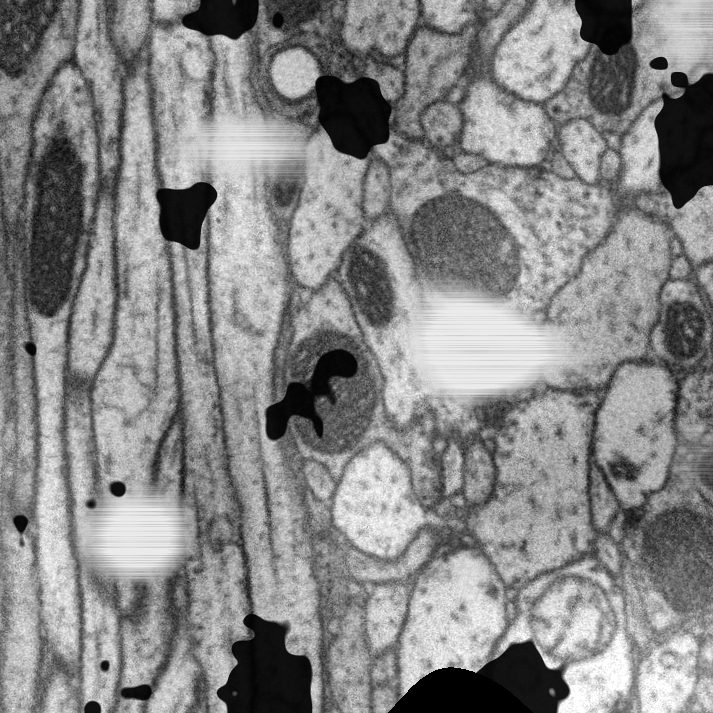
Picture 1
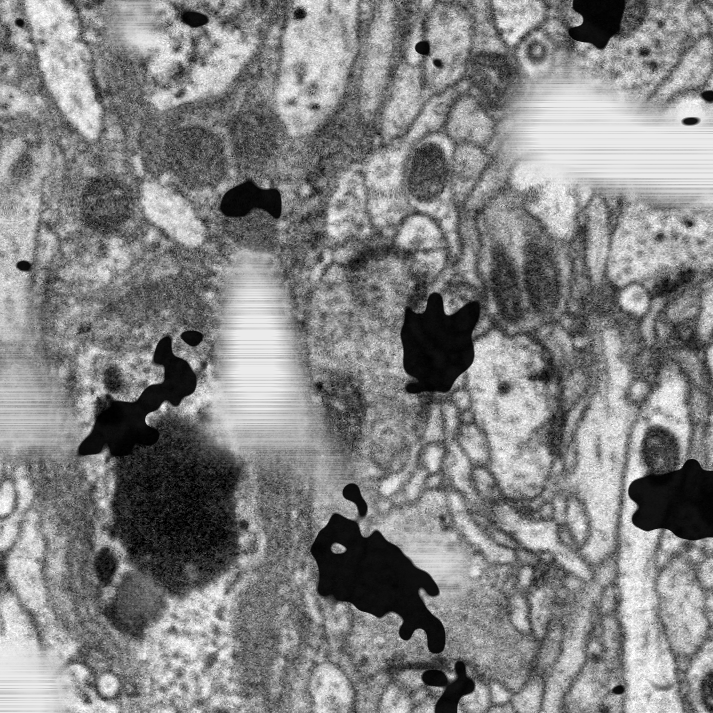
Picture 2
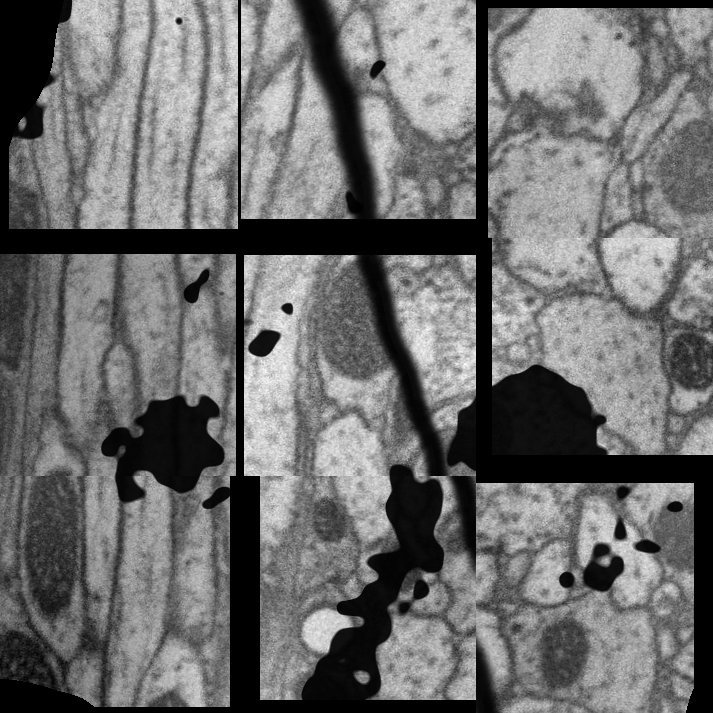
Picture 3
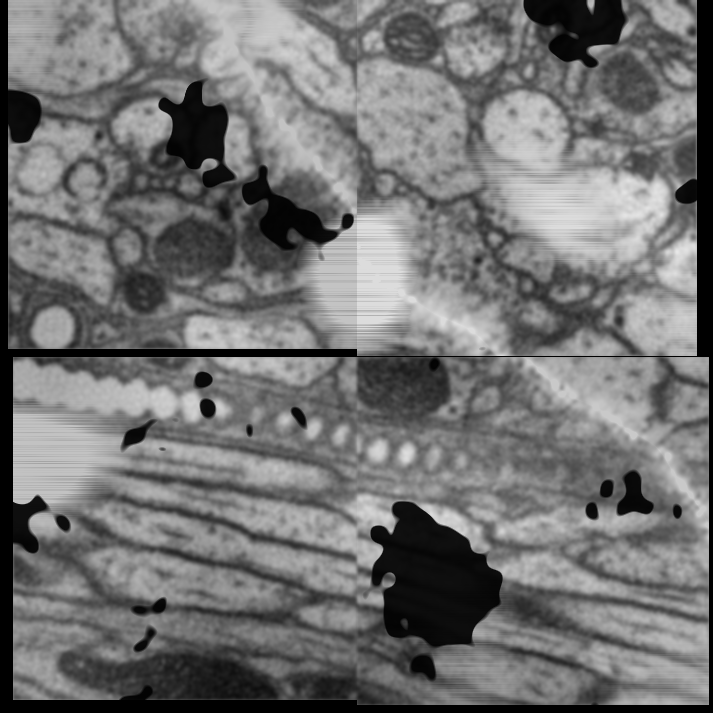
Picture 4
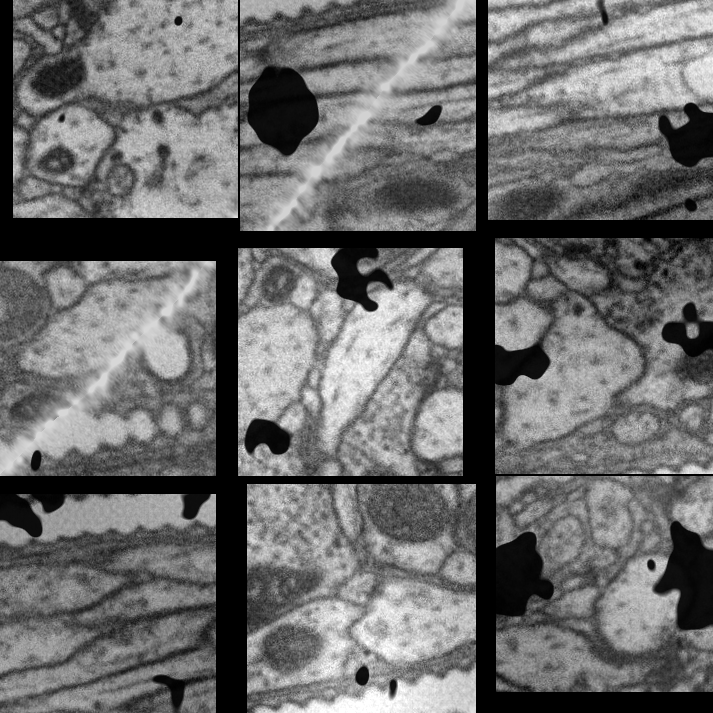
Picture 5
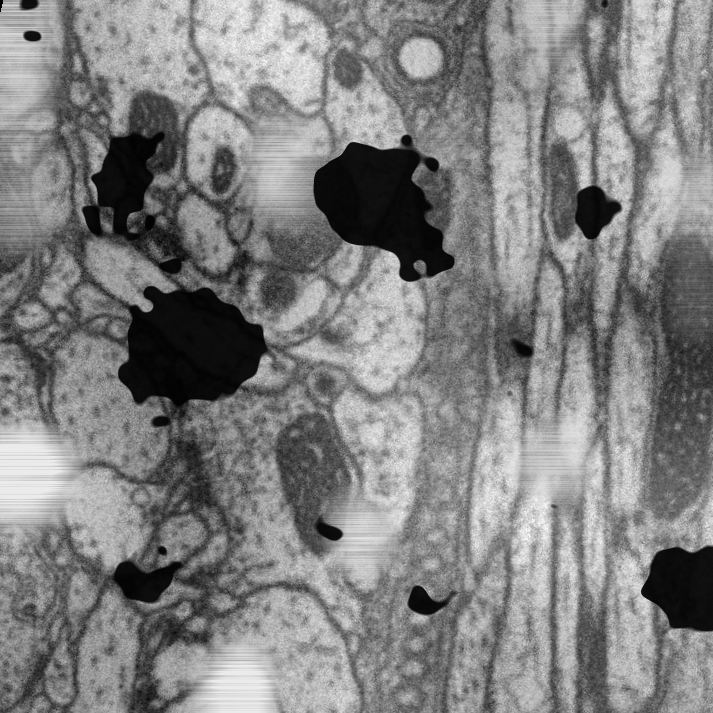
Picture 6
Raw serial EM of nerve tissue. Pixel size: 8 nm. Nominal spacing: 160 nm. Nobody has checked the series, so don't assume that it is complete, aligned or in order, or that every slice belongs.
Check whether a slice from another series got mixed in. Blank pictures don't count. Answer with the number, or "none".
2

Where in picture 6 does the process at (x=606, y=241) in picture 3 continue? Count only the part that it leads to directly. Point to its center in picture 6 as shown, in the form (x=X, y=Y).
(x=111, y=518)

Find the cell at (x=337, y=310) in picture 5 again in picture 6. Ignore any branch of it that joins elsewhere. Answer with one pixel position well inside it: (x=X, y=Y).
(x=91, y=302)

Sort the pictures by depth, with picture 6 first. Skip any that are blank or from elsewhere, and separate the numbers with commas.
6, 5, 4, 3, 1

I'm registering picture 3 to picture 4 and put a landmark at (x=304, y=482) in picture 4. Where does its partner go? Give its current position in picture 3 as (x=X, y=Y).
(x=212, y=387)

